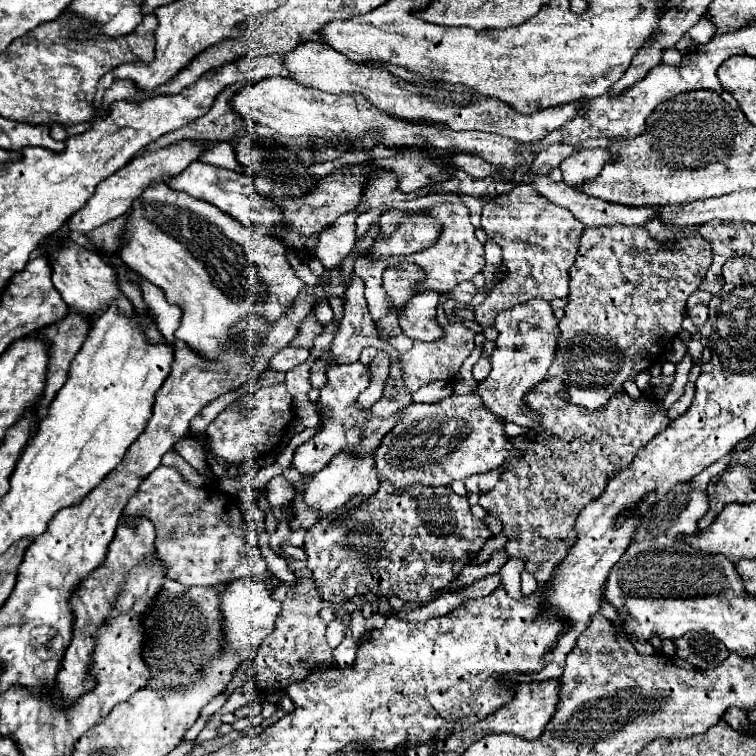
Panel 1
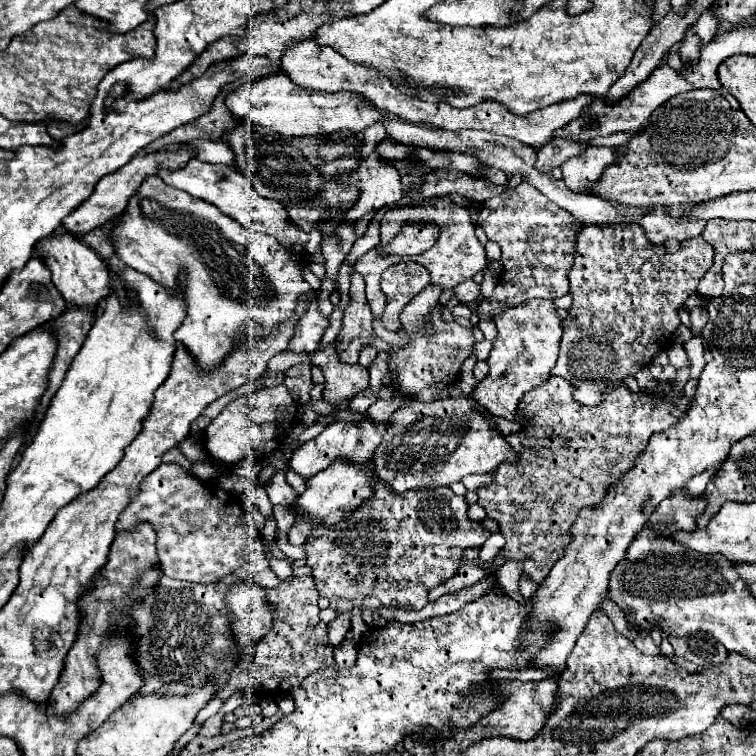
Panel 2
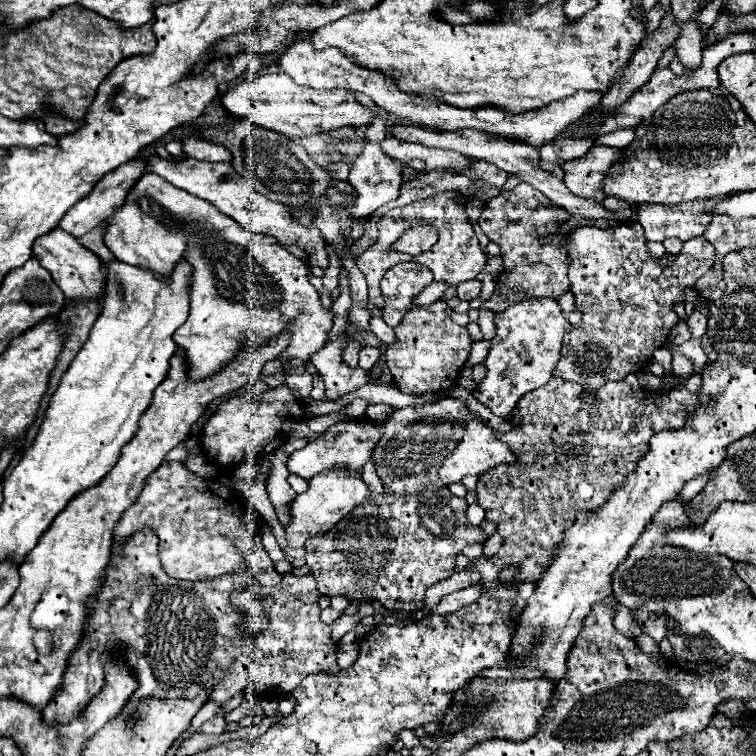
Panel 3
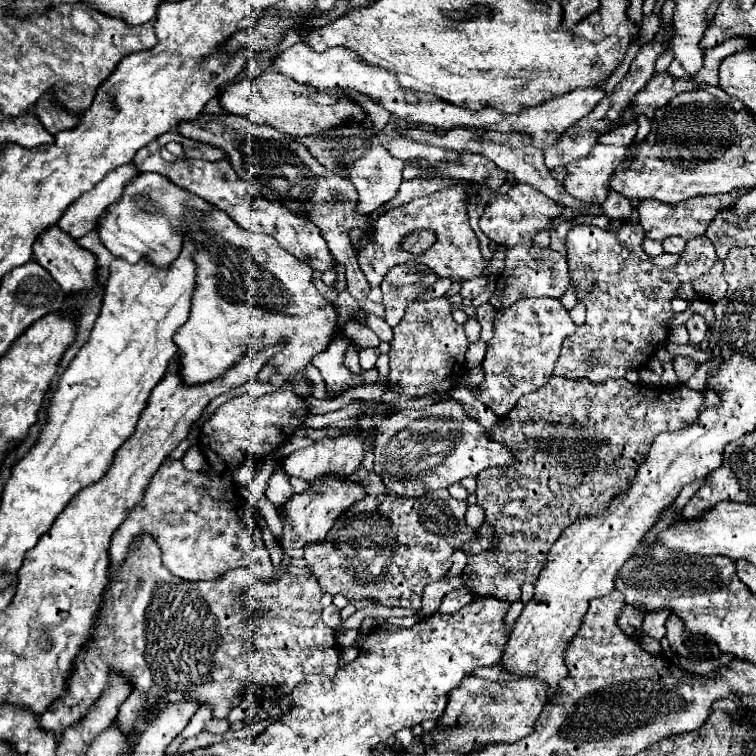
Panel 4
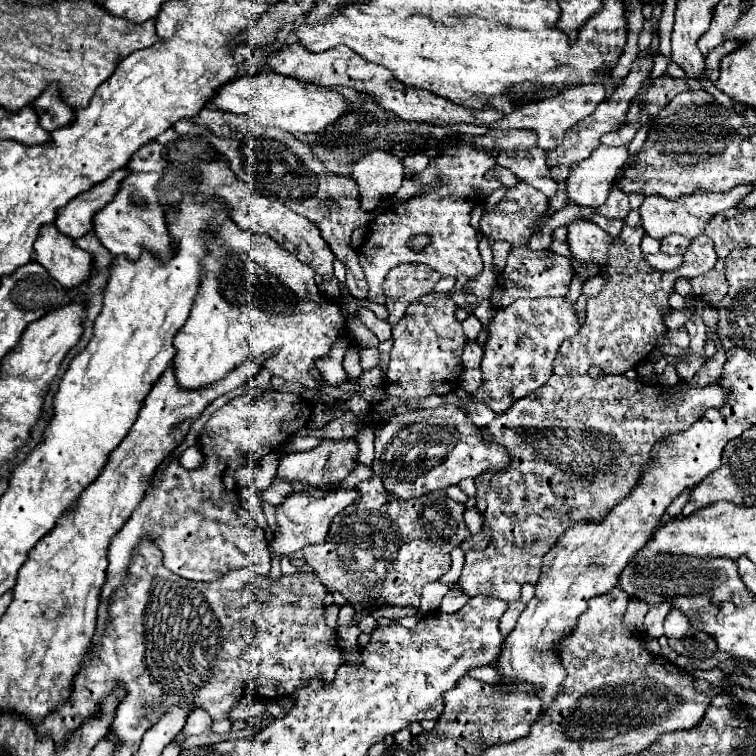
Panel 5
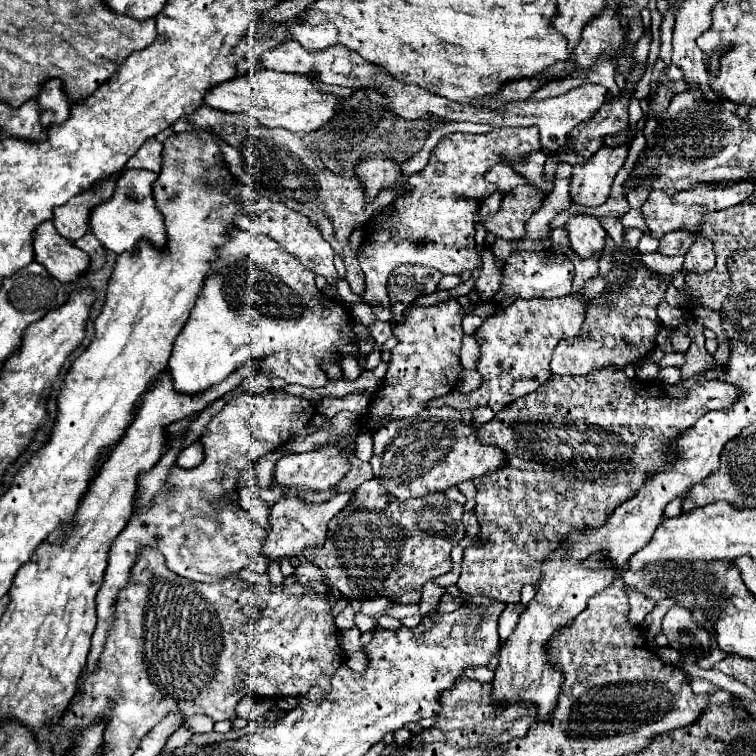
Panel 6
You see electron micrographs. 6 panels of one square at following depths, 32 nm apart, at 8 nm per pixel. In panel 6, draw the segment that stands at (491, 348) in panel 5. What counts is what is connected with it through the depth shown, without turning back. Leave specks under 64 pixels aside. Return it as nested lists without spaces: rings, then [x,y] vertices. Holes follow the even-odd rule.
[[[584,286],[578,290],[578,296],[562,296],[562,298],[532,298],[532,300],[516,300],[510,306],[498,308],[498,312],[494,316],[490,316],[476,332],[474,338],[480,340],[480,360],[478,360],[478,372],[482,376],[482,386],[470,394],[462,394],[456,390],[448,393],[446,396],[434,398],[428,407],[449,406],[456,410],[474,410],[480,406],[488,406],[494,412],[502,410],[506,404],[514,402],[520,396],[532,394],[538,386],[542,386],[550,372],[550,358],[552,358],[552,350],[554,346],[564,340],[564,338],[572,338],[580,332],[580,326],[584,322],[584,314],[588,308],[588,302],[582,300],[584,294]]]

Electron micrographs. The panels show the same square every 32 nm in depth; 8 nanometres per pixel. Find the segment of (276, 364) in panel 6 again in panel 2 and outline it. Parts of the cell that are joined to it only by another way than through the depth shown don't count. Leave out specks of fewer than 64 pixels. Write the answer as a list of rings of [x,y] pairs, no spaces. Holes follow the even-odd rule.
[[[148,176],[140,184],[140,190],[130,198],[128,208],[124,208],[124,212],[114,220],[118,224],[110,234],[110,242],[116,256],[126,266],[148,274],[152,280],[162,282],[168,290],[176,288],[176,274],[182,268],[188,272],[182,288],[188,302],[188,316],[182,326],[174,332],[174,338],[176,342],[186,346],[188,354],[198,366],[198,372],[210,372],[212,368],[218,368],[218,364],[222,364],[226,356],[230,356],[238,330],[244,324],[256,322],[262,332],[272,334],[280,326],[280,320],[288,320],[294,314],[296,304],[302,298],[308,298],[308,310],[304,312],[304,316],[300,316],[288,350],[308,356],[320,348],[322,336],[330,326],[330,318],[326,318],[318,310],[316,290],[302,276],[304,266],[296,262],[292,254],[284,250],[274,236],[246,230],[242,224],[236,224],[234,218],[222,214],[216,206],[204,200],[196,200],[194,196],[188,196],[188,192],[180,192],[178,188],[168,186],[160,176]]]

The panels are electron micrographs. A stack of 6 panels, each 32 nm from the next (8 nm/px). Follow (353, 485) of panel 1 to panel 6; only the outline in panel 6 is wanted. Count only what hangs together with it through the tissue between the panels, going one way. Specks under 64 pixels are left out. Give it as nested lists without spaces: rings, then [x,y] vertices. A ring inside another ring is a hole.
[[[350,492],[338,494],[324,504],[308,504],[300,496],[284,496],[270,508],[270,528],[262,538],[262,554],[268,560],[292,558],[304,552],[304,548],[320,548],[326,538],[326,524],[348,504],[352,498]]]

